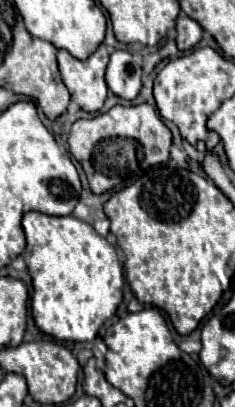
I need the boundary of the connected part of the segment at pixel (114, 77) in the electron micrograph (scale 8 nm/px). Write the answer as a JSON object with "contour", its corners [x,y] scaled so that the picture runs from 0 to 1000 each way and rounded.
{"contour":[[[489,123],[455,162],[447,201],[489,236],[566,246],[600,221],[600,162],[549,128]]]}

